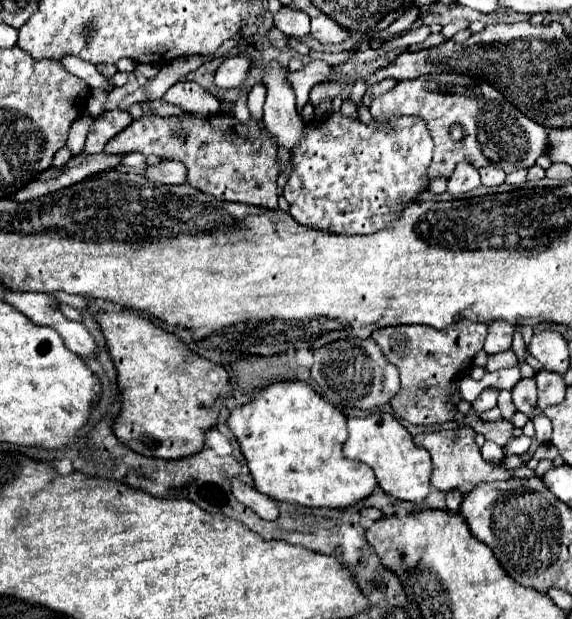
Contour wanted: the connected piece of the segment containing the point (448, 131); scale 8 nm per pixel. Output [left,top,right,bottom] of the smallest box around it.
[370,75,548,177]

